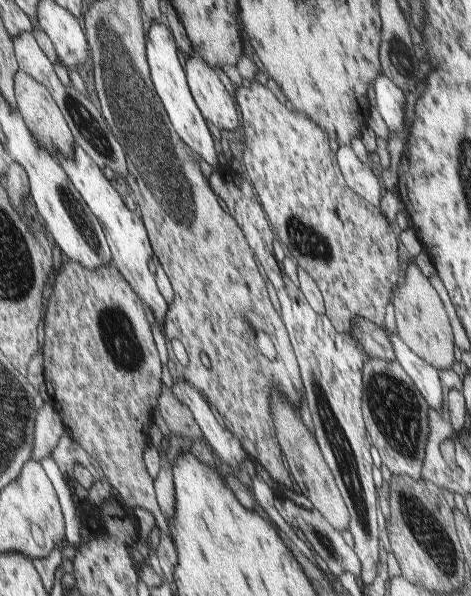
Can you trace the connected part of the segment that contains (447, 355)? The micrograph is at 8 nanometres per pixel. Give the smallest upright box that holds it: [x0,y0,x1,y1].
[392,260,454,371]

